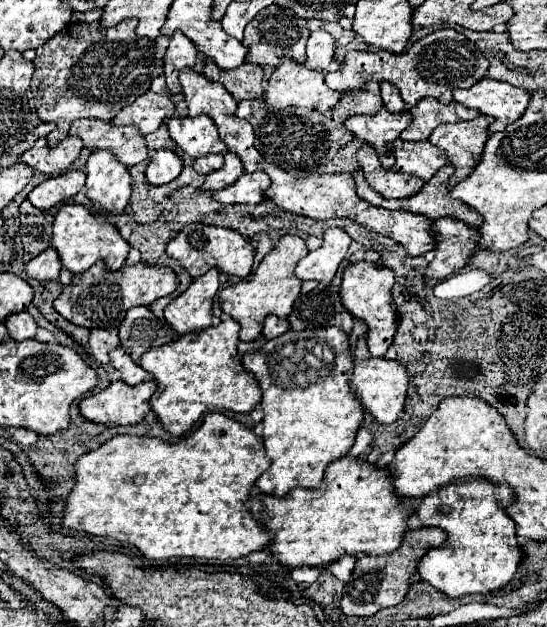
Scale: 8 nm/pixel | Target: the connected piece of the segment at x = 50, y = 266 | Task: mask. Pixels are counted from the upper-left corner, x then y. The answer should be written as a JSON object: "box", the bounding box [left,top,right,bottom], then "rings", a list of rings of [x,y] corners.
{"box":[25,249,61,281],"rings":[[[47,249],[43,253],[39,253],[35,259],[31,259],[25,267],[27,275],[35,281],[53,281],[59,279],[59,271],[61,271],[61,259],[57,255],[55,249]]]}

